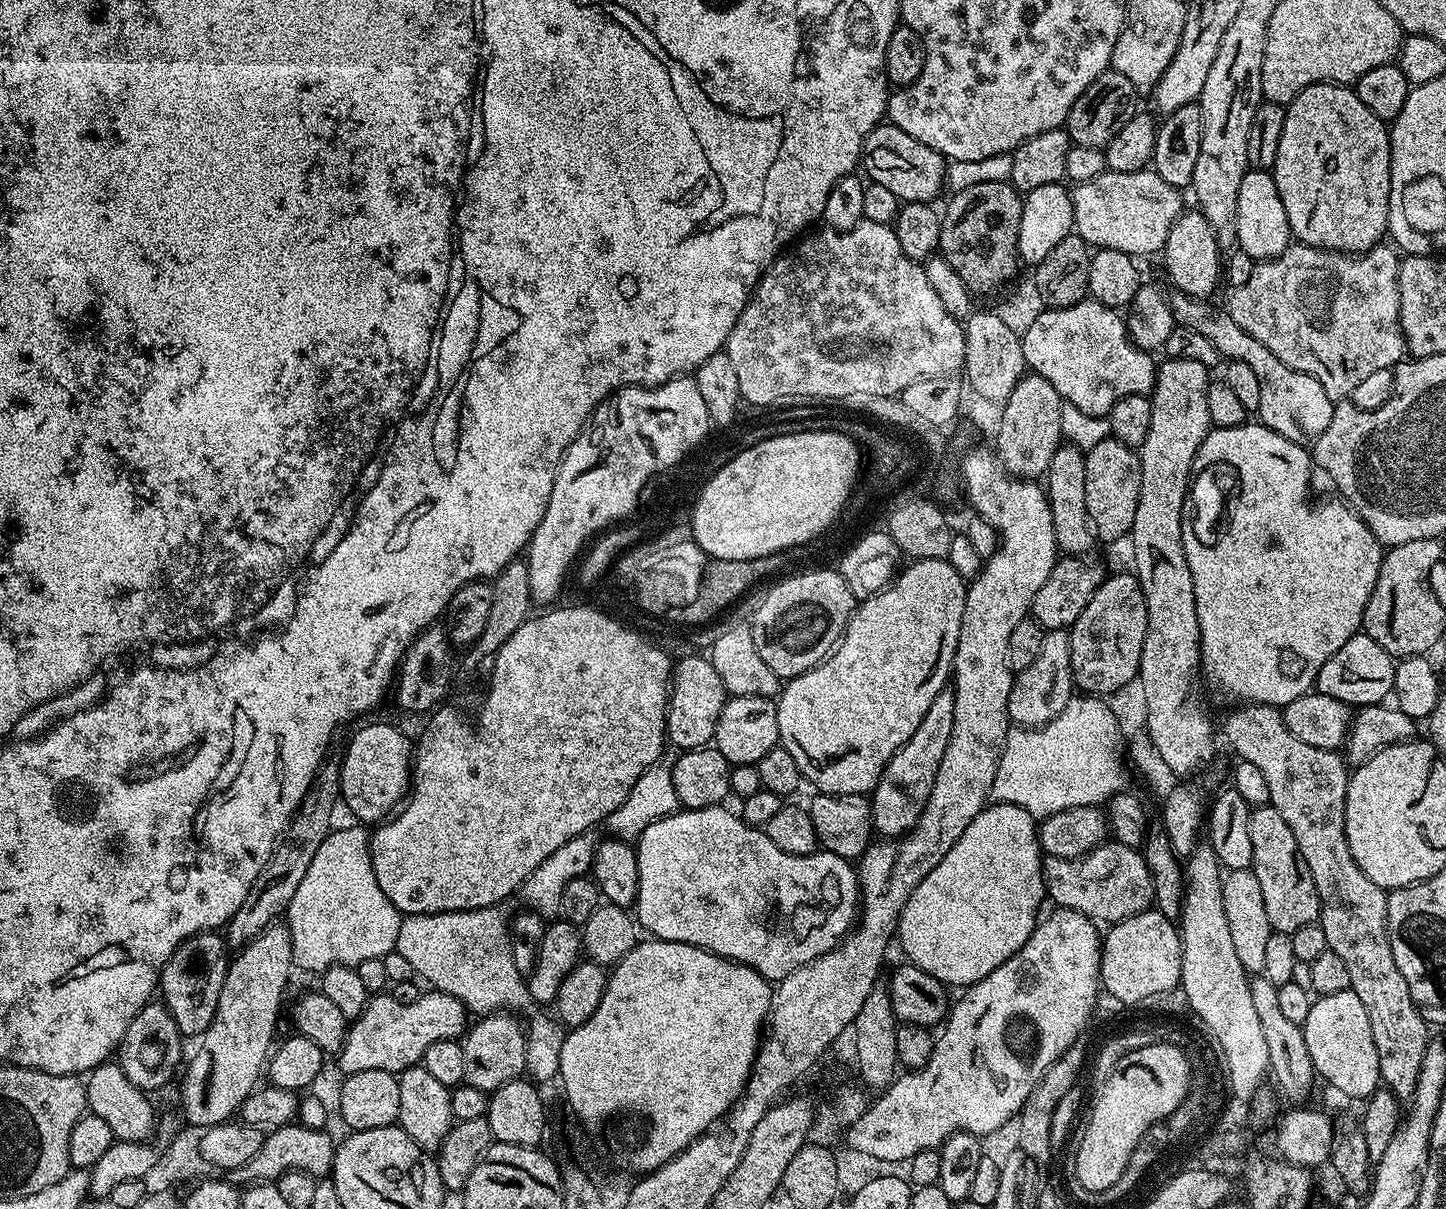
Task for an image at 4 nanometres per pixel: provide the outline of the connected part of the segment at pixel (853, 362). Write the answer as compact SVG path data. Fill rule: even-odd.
M863 219L854 226L854 230L835 232L833 228L827 226L821 229L821 232L816 232L813 236L805 235L795 246L777 255L760 277L752 295L748 297L738 322L734 322L734 330L730 330L726 351L738 378L738 390L741 397L747 403L749 400L752 404L776 404L779 400L834 402L830 400L844 400L847 396L863 398L880 394L900 395L906 390L906 386L910 386L910 382L945 375L952 364L951 358L948 357L952 348L947 344L947 340L955 332L957 335L958 322L953 316L946 314L946 310L942 310L942 302L939 301L938 294L934 294L934 289L930 287L930 282L926 279L923 263L910 259L902 250L896 237L895 227Z

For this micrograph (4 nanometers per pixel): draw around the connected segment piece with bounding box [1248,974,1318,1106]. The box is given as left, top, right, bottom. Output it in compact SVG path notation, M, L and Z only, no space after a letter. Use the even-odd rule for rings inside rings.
M1256 974L1248 981L1250 998L1254 998L1254 1010L1258 1014L1258 1023L1262 1026L1262 1035L1266 1038L1266 1054L1271 1075L1276 1075L1280 1083L1280 1092L1289 1100L1289 1105L1300 1106L1311 1094L1312 1087L1318 1084L1318 1073L1310 1058L1306 1038L1301 1025L1289 1022L1278 1003L1278 988L1262 974Z

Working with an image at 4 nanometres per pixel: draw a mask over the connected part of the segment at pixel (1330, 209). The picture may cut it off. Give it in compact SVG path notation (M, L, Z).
M1315 84L1306 90L1302 90L1287 105L1284 114L1284 125L1282 126L1282 138L1278 142L1278 158L1274 175L1278 194L1282 198L1282 206L1286 206L1286 218L1292 231L1293 237L1299 243L1309 244L1315 248L1325 248L1331 252L1350 252L1359 254L1368 252L1385 239L1388 231L1388 199L1390 198L1390 162L1392 161L1392 137L1390 128L1385 121L1380 120L1356 96L1351 87L1339 84Z

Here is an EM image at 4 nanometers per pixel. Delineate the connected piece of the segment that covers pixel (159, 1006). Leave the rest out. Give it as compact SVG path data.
M149 1002L140 1009L130 1022L126 1034L120 1039L118 1063L120 1069L134 1082L134 1086L145 1090L160 1088L181 1067L180 1043L182 1037L172 1013L160 1002Z

